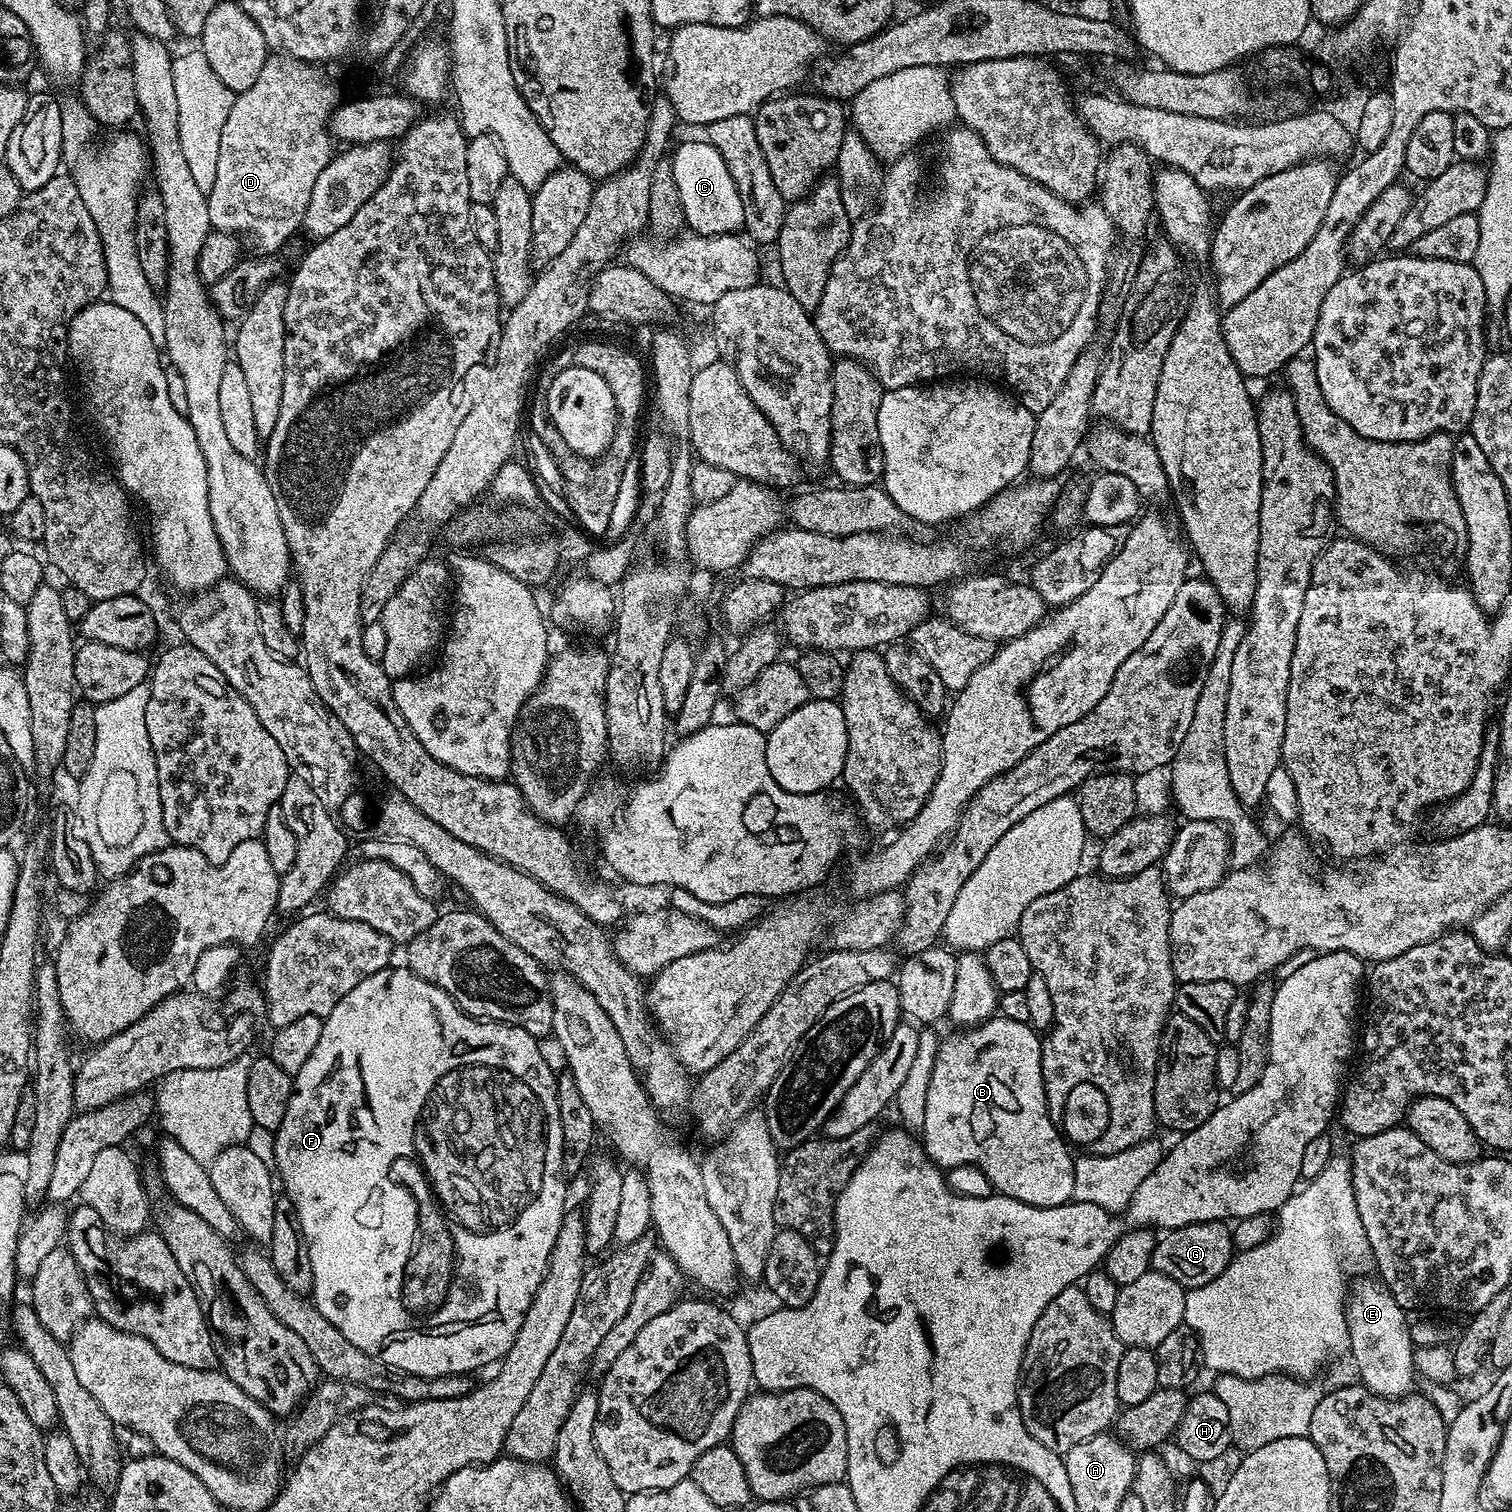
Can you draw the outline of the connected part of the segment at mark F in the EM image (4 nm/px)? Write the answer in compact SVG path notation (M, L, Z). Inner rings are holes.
M389 966L370 974L370 978L358 982L358 986L354 986L354 990L350 990L350 994L346 994L342 998L342 1002L338 1002L338 1006L334 1006L334 1010L330 1010L330 1014L323 1017L323 1022L322 1038L318 1038L318 1046L314 1046L314 1054L310 1054L310 1058L306 1058L305 1064L302 1065L302 1070L298 1070L294 1074L292 1097L286 1106L286 1118L282 1118L282 1122L277 1126L274 1133L276 1141L272 1144L272 1152L276 1155L274 1168L278 1173L278 1180L282 1188L282 1183L284 1183L283 1191L293 1202L299 1234L306 1245L310 1266L313 1268L310 1296L316 1309L324 1318L334 1322L334 1326L338 1326L340 1333L346 1337L346 1342L354 1342L354 1346L358 1346L358 1350L366 1350L366 1354L386 1362L389 1368L406 1370L410 1374L462 1376L476 1374L479 1368L484 1368L487 1364L494 1363L493 1365L495 1365L497 1362L503 1361L510 1346L514 1346L514 1338L518 1338L518 1332L522 1330L522 1322L530 1310L532 1299L538 1294L538 1288L542 1286L554 1244L558 1242L558 1232L562 1230L562 1222L570 1208L568 1205L568 1180L564 1177L566 1145L563 1140L563 1126L559 1117L558 1098L556 1097L557 1073L552 1072L551 1066L548 1065L548 1060L544 1057L543 1050L540 1049L541 1041L526 1030L515 1028L513 1024L497 1024L483 1018L468 1016L463 1010L457 1008L456 1003L438 986L418 978L418 974L414 974L407 966L400 966L400 968Z

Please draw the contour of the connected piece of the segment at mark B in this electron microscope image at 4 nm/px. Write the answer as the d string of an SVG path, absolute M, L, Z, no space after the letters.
M997 1014L990 1020L985 1020L983 1024L965 1027L963 1030L956 1030L956 1033L947 1040L941 1039L940 1049L934 1062L934 1074L930 1074L930 1091L927 1095L926 1118L922 1129L922 1143L924 1152L929 1156L941 1170L947 1170L954 1166L966 1166L973 1164L990 1178L993 1189L1001 1196L1009 1196L1018 1202L1026 1202L1030 1206L1062 1206L1072 1200L1074 1194L1074 1156L1066 1143L1057 1121L1052 1119L1048 1112L1048 1103L1044 1093L1044 1079L1042 1078L1042 1047L1041 1037L1036 1028L1030 1023L1022 1021L1012 1021L1008 1017Z

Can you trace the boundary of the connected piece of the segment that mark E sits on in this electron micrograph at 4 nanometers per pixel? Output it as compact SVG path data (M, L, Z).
M1373 1280L1355 1281L1346 1297L1348 1348L1360 1371L1359 1383L1369 1388L1373 1396L1407 1396L1413 1391L1412 1379L1418 1376L1417 1361L1412 1361L1410 1320L1383 1283Z

